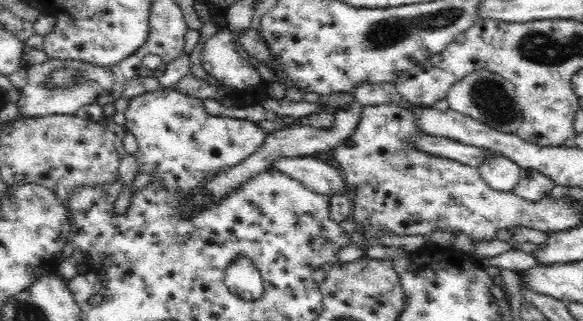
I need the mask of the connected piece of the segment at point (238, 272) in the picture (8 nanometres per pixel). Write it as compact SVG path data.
M237 255L234 261L228 263L223 273L225 286L244 301L260 299L263 294L264 284L260 270L250 258Z

